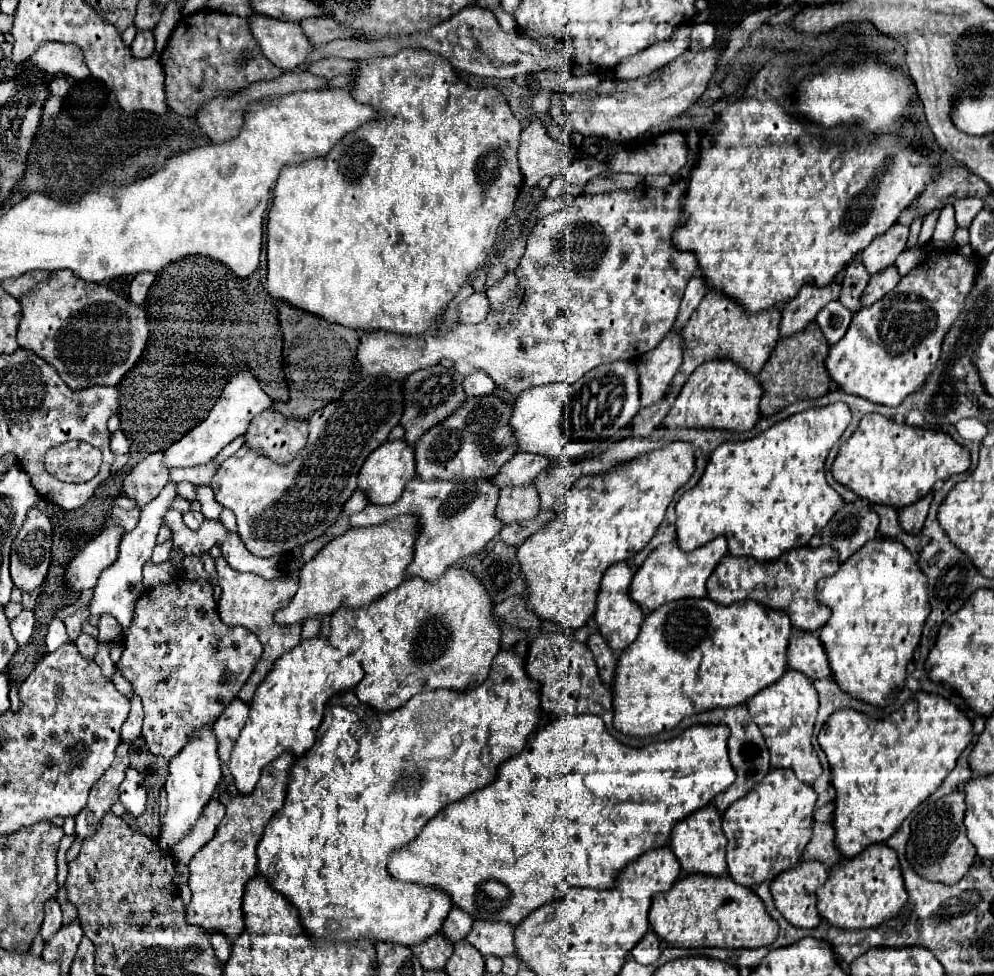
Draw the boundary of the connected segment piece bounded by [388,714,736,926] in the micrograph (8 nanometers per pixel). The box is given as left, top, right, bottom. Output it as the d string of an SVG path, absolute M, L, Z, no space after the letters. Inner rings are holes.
M594 714L562 716L562 718L549 722L546 728L542 728L540 732L536 732L520 754L516 754L510 760L506 760L498 768L496 780L490 786L470 794L468 798L462 798L462 800L452 802L446 808L442 808L424 826L422 834L408 848L402 848L396 856L392 856L392 860L388 862L388 872L390 872L392 878L402 880L402 882L414 882L414 884L422 884L422 886L432 886L432 888L444 890L452 898L452 902L460 910L468 912L474 920L494 920L494 922L508 922L512 926L518 926L530 912L534 912L536 908L540 908L540 906L544 906L544 904L548 904L552 900L558 900L558 896L562 892L566 892L566 888L570 888L570 886L598 888L598 890L612 888L616 884L616 880L618 880L618 874L624 870L626 864L630 864L632 860L636 860L638 856L646 854L652 848L666 846L668 840L670 840L670 830L674 828L674 824L684 820L686 816L694 814L696 810L708 806L716 798L716 794L720 794L728 786L732 786L734 778L736 778L736 772L734 772L734 768L732 768L732 764L728 760L728 730L724 726L688 728L674 740L654 742L654 744L650 744L646 748L630 748L626 744L620 744L618 740L614 740L608 734L608 730L606 730L606 726L604 726L600 716L594 716ZM490 880L496 880L496 882L500 882L500 884L504 884L508 888L508 902L498 910L486 912L486 910L482 910L480 904L486 898L484 884L490 882Z

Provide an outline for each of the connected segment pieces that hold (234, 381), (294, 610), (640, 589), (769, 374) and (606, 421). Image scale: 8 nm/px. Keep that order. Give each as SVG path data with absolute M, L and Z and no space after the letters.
M240 372L234 374L220 392L212 412L208 412L208 416L200 424L196 424L192 432L186 432L180 440L176 440L176 444L170 444L164 450L164 466L188 468L188 466L208 464L224 446L228 446L234 438L242 436L248 430L248 424L256 414L268 410L270 406L272 400L262 392L260 384L252 374L240 374Z
M400 516L392 524L378 528L352 528L326 544L300 570L298 592L286 608L276 612L276 624L302 624L314 616L334 614L340 606L362 608L386 592L394 590L406 578L408 560L412 560L412 544L416 540L416 518Z
M722 536L696 548L690 554L684 554L676 542L656 548L656 552L652 552L652 556L648 556L648 560L634 574L634 580L628 590L630 600L636 602L642 610L646 608L648 612L652 612L658 606L672 602L672 600L704 598L706 596L706 580L714 572L714 568L722 560L722 556L728 552L726 548L728 548L728 544Z
M816 322L808 324L802 332L796 332L796 336L790 336L788 340L778 340L774 352L770 354L768 362L756 376L760 386L764 388L762 400L760 400L760 416L768 418L782 408L808 398L820 398L830 390L830 376L824 368L824 360L828 356L828 342L822 336L822 330Z
M634 362L604 364L582 376L576 384L544 384L526 388L516 396L512 404L512 416L508 426L516 438L518 452L540 454L548 460L564 456L564 444L590 442L590 440L614 440L640 408L638 380Z

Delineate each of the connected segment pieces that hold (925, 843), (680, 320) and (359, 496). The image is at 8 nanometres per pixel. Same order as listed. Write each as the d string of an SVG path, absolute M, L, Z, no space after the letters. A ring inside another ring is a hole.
M950 792L944 798L928 804L912 822L912 834L906 844L906 860L918 876L924 876L930 882L956 884L976 862L976 848L966 836L964 826L966 802L962 792Z
M694 276L690 282L688 282L688 288L686 288L686 294L682 298L682 304L680 304L680 312L676 316L676 322L672 326L674 332L680 332L684 328L684 324L688 322L688 318L692 316L692 312L698 308L698 304L702 302L706 294L706 282L702 276Z
M356 490L356 494L344 504L344 514L352 516L354 512L360 512L364 506L368 506L368 500L366 500L366 496L360 490Z

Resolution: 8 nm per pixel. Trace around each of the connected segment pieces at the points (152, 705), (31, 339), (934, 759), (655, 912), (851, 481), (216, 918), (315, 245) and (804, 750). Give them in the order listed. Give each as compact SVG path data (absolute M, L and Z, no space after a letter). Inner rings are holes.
M176 578L172 584L160 584L136 602L136 612L130 622L128 634L122 638L122 656L116 662L120 674L132 684L144 706L142 736L154 756L170 760L186 742L198 734L200 728L210 726L224 708L238 696L246 684L256 662L260 660L262 644L252 632L232 632L216 612L214 592L206 580Z
M68 270L52 272L46 282L36 284L32 292L20 296L20 304L22 304L22 320L16 336L18 346L34 352L36 356L52 364L60 374L60 378L72 390L82 390L96 384L116 386L122 380L122 376L138 362L148 342L146 312L140 306L124 300L104 284L94 284L80 280L78 276L72 276L72 272Z
M918 692L910 704L880 722L856 710L834 712L818 744L828 758L836 788L832 826L842 858L858 856L868 844L884 844L904 818L940 788L972 740L972 722L958 706L936 694Z
M688 874L668 892L656 894L650 908L650 928L674 948L760 948L778 938L778 924L766 914L762 900L728 876Z
M866 414L846 444L840 446L832 464L832 476L870 504L906 508L924 498L938 480L966 472L970 452L954 442L952 436L934 430L920 430L896 424L880 414Z
M284 752L276 758L266 774L256 784L256 790L248 796L236 796L226 806L226 816L222 818L216 836L192 858L188 864L190 880L188 886L192 890L190 904L186 906L186 922L198 924L206 930L206 934L220 932L228 940L234 940L244 930L244 916L242 916L242 894L244 886L250 878L258 874L256 868L256 844L262 838L264 826L268 820L278 812L286 798L290 768L294 756Z
M404 48L396 56L386 56L380 60L362 60L360 68L354 72L354 96L364 104L372 104L380 118L360 126L360 130L344 136L326 158L308 160L300 166L288 166L280 172L280 178L274 188L272 208L268 212L268 280L266 290L270 296L284 300L286 304L316 314L326 322L334 322L348 328L358 330L386 330L394 334L418 336L424 334L432 322L440 318L446 306L454 300L460 286L468 282L468 278L486 266L494 242L498 238L498 226L506 220L516 204L518 192L522 188L522 172L518 166L516 150L520 144L520 122L510 112L504 96L492 88L470 88L444 60L442 56Z
M786 670L776 684L758 692L754 698L748 700L746 706L766 740L766 746L770 750L770 766L788 768L796 774L798 780L812 786L822 774L822 766L812 746L812 730L818 716L818 692L812 680L792 670Z

